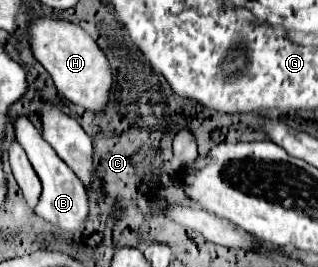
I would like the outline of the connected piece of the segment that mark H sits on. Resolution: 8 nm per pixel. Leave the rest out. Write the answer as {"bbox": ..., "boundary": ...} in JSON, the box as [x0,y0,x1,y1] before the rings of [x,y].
{"bbox":[27,17,111,111],"boundary":[[[51,17],[33,19],[27,31],[33,55],[53,77],[57,91],[71,103],[91,111],[103,111],[111,91],[111,67],[99,45],[79,25]]]}

